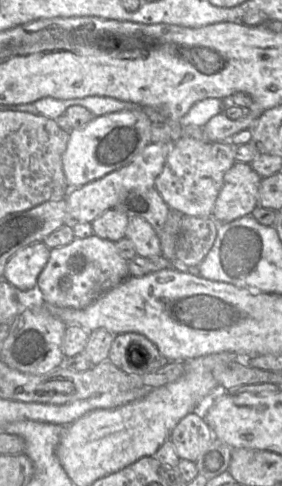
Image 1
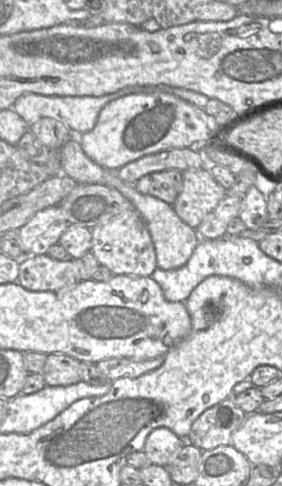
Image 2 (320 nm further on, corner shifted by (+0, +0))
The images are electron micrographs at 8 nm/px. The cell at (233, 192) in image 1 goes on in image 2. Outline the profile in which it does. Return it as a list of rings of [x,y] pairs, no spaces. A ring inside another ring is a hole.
[[[208,168],[183,171],[182,177],[182,190],[172,206],[184,223],[196,229],[204,217],[226,197],[226,189],[214,179]]]

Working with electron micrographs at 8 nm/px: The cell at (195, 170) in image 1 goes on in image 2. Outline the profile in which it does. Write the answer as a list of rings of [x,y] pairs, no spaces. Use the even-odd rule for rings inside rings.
[[[178,170],[153,172],[141,177],[134,186],[142,194],[154,196],[173,205],[182,190],[182,172]]]

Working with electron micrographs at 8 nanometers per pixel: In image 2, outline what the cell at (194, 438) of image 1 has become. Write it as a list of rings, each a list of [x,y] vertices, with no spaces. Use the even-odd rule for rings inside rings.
[[[166,427],[154,429],[147,437],[143,451],[150,463],[166,466],[179,453],[184,440]]]

